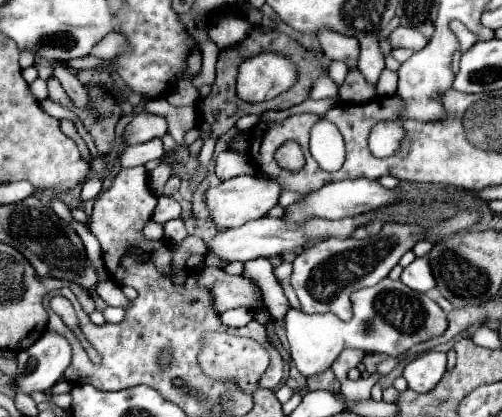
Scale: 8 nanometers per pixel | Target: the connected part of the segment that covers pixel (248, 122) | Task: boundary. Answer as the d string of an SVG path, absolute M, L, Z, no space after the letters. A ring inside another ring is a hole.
M258 113L258 115L244 115L244 117L240 117L238 123L236 123L236 129L238 129L238 131L248 131L248 129L252 129L252 127L262 119L262 115L264 115L264 113Z

